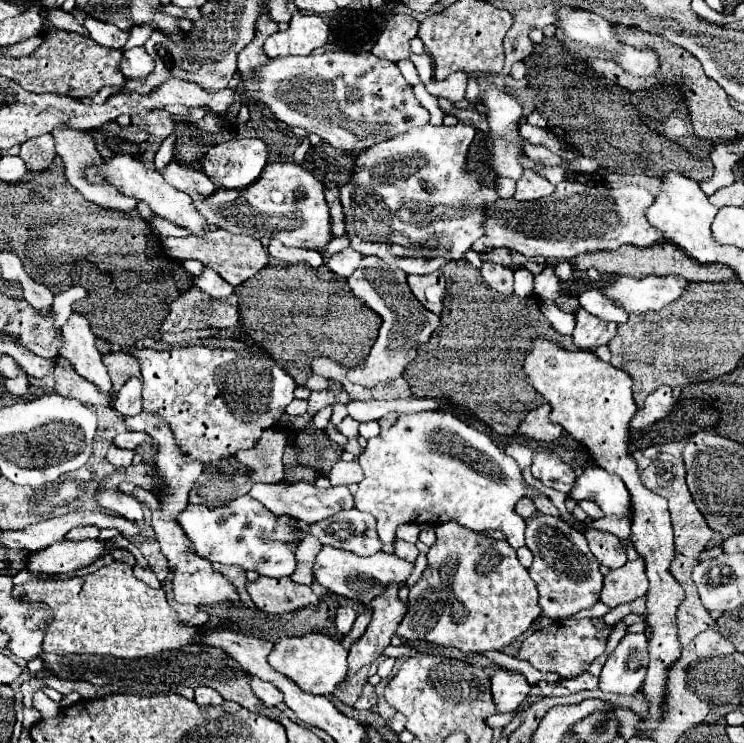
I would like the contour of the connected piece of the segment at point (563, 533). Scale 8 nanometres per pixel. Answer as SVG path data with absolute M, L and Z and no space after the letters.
M535 515L527 521L525 537L527 537L527 547L533 553L533 565L529 567L529 573L539 589L539 607L543 617L559 621L583 609L589 609L599 601L603 575L581 531L573 529L569 523L565 523L559 517Z

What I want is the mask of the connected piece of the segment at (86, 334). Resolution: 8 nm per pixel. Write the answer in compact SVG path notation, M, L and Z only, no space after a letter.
M73 311L61 331L63 345L59 347L59 355L69 359L83 379L97 385L103 395L109 395L111 379L105 365L101 363L101 353L95 347L95 335L91 333L89 319L85 319L83 313Z

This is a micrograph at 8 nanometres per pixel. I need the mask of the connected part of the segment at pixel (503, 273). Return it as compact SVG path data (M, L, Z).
M483 263L481 265L481 275L487 281L489 287L503 295L513 293L513 271L511 267L501 267L497 263Z

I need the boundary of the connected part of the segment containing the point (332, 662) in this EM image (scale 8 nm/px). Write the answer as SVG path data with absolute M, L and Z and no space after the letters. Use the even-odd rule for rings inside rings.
M309 633L303 637L285 637L275 643L275 649L269 655L269 663L295 681L305 693L327 695L335 693L343 681L347 681L347 649L339 641L325 637L321 633Z

